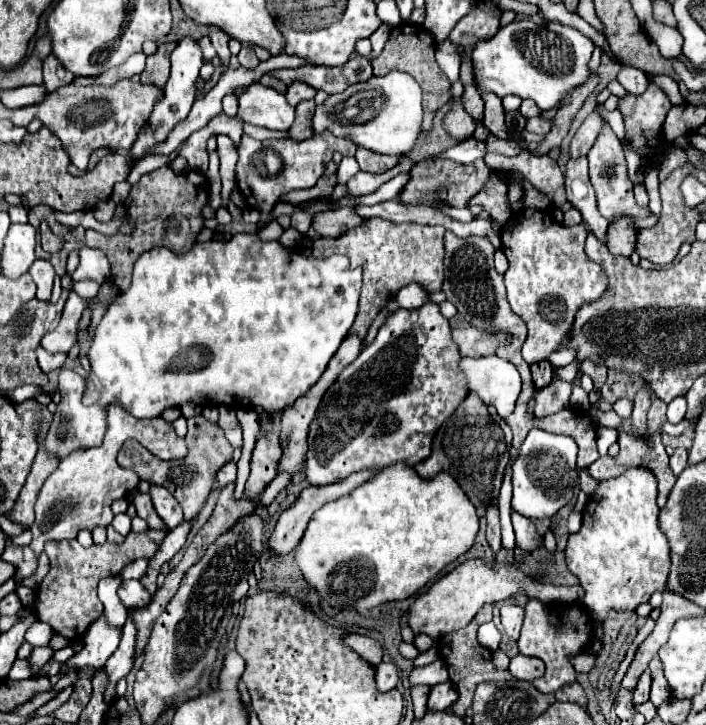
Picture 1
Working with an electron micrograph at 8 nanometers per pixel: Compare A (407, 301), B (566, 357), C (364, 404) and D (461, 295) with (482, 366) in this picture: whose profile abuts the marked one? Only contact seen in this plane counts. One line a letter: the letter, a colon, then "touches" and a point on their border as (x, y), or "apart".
A: apart
B: apart
C: touches (465, 375)
D: touches (512, 363)

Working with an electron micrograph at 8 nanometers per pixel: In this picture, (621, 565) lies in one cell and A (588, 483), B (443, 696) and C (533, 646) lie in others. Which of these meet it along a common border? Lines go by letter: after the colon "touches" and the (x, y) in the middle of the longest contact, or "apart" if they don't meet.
A: touches (594, 490)
B: apart
C: touches (587, 610)

